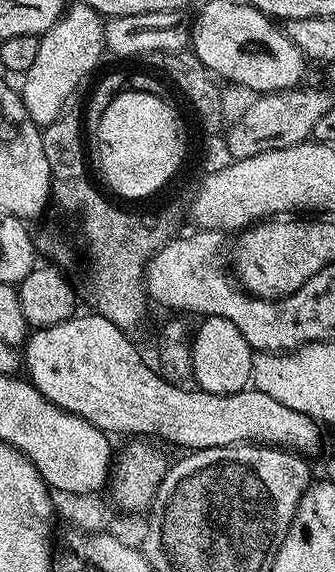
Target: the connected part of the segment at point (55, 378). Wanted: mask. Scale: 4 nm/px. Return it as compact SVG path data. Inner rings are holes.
M81 312L54 326L34 329L23 347L24 369L27 371L28 381L33 383L44 398L95 424L110 436L129 434L128 436L162 438L157 440L162 443L174 442L175 445L182 446L182 451L185 452L242 444L276 446L302 456L310 456L309 454L316 452L319 423L311 416L295 412L295 408L287 408L287 404L279 404L279 400L267 396L267 392L259 392L256 388L246 388L234 394L209 394L200 388L185 390L189 388L165 382L154 367L152 370L145 363L144 356L137 351L136 344L129 338L132 337L126 331L96 312Z

